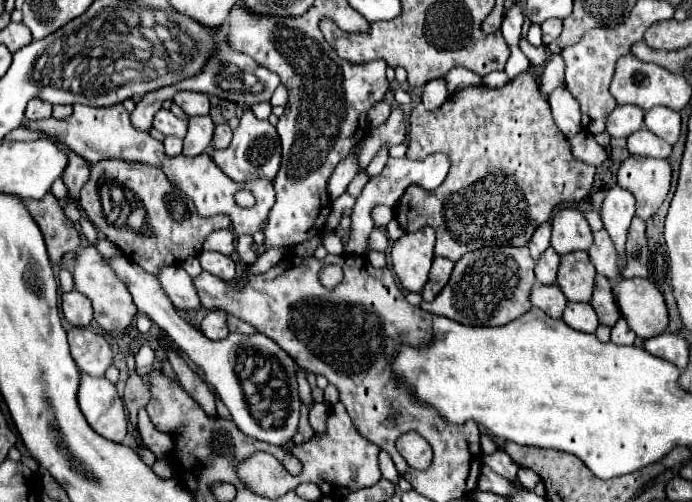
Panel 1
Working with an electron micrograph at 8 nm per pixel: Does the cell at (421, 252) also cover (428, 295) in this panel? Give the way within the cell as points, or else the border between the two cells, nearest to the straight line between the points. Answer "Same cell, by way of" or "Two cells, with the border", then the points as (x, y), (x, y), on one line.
Two cells, with the border (404, 233), (418, 232), (425, 226), (434, 228), (436, 232), (436, 256), (433, 258), (427, 283), (423, 286), (421, 293)

